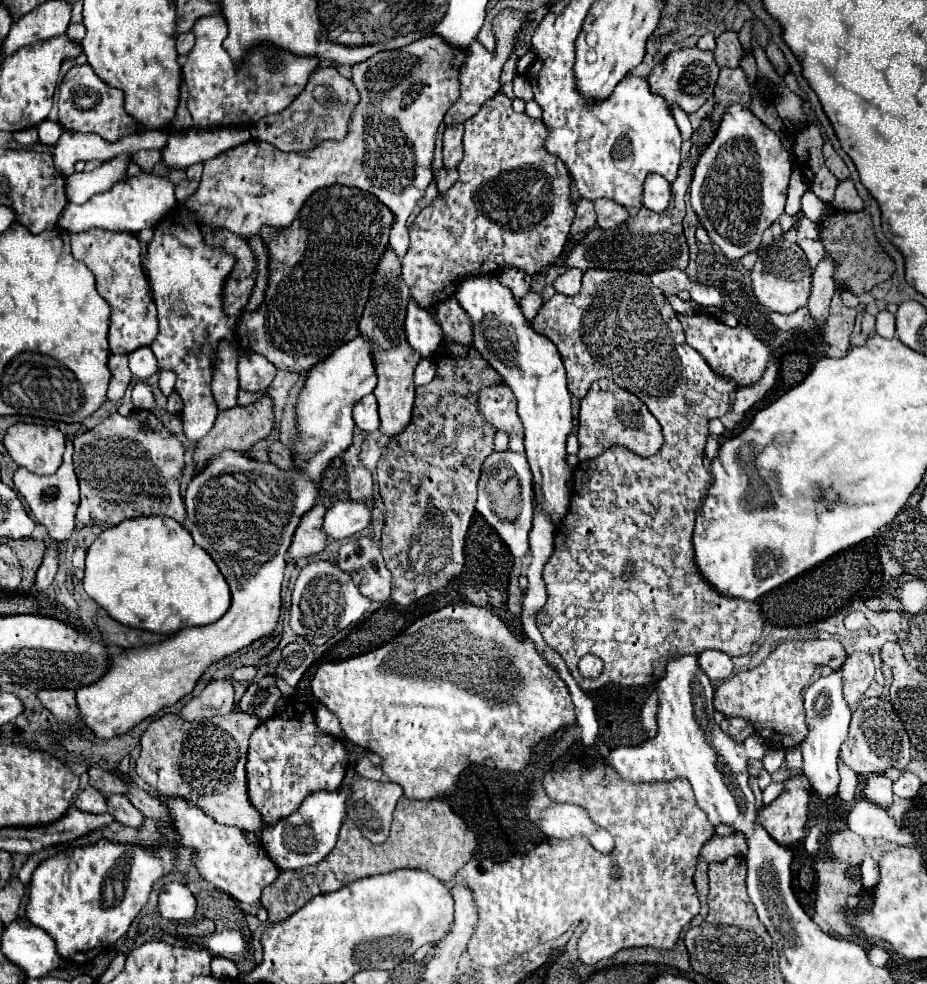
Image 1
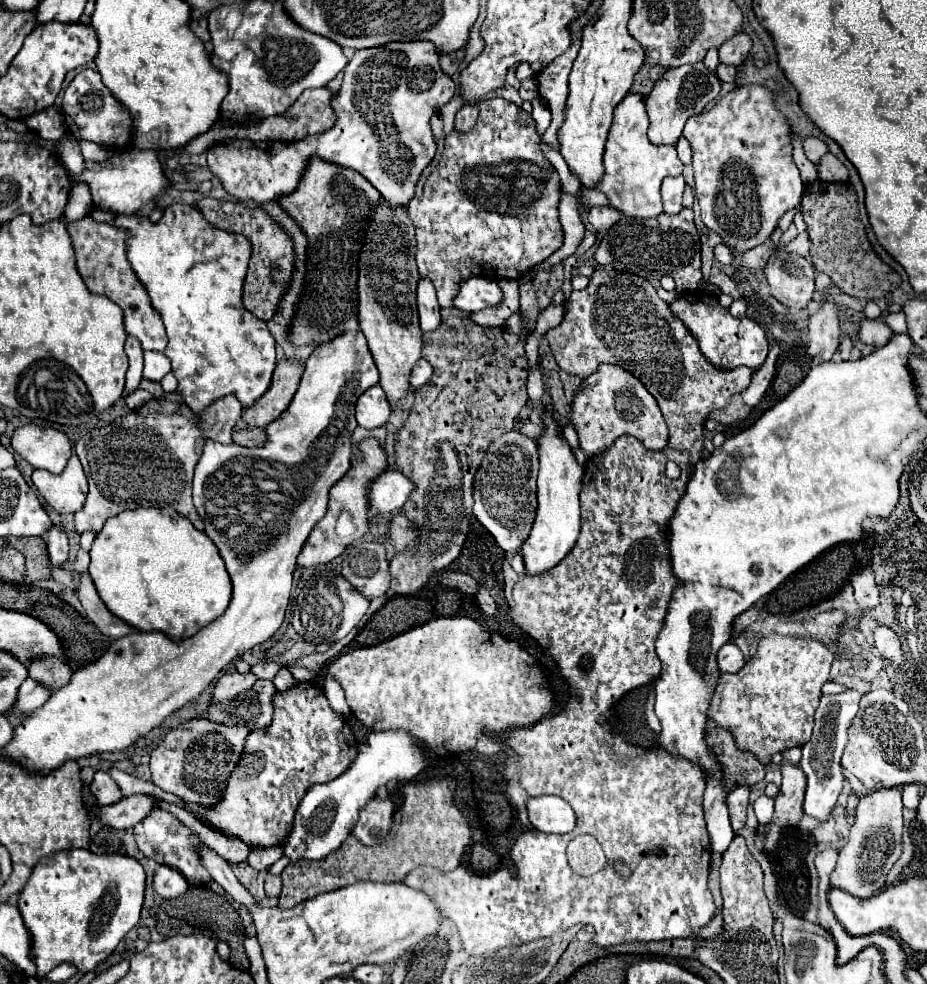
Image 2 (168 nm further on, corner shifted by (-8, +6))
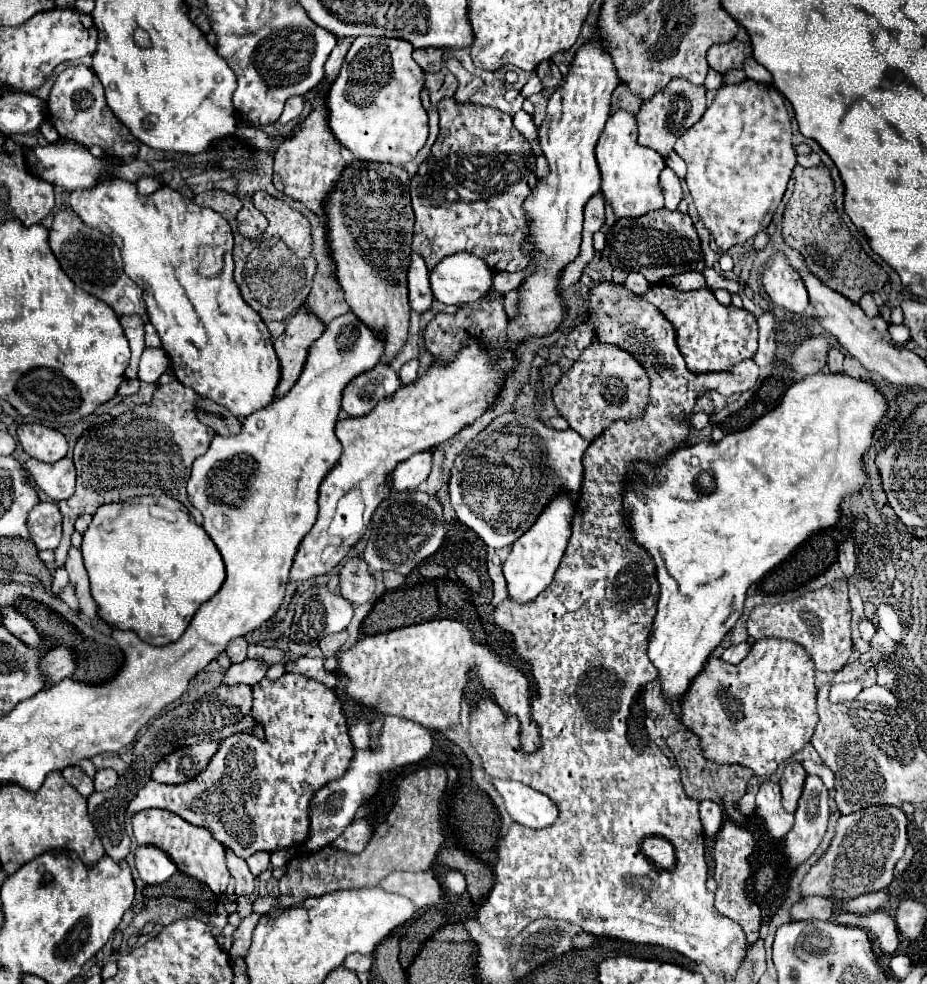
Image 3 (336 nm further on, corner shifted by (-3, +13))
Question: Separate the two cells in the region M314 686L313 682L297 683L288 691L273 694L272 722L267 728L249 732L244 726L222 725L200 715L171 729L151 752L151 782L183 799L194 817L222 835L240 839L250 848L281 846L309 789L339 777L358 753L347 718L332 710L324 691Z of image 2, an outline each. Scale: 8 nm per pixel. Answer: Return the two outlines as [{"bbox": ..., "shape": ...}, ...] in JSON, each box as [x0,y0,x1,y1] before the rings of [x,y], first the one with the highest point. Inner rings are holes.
[{"bbox":[185,682,358,848],"shape":[[[313,682],[297,683],[288,691],[273,694],[272,722],[267,728],[249,732],[240,760],[228,777],[219,802],[211,807],[185,803],[202,824],[227,837],[240,839],[250,848],[281,846],[292,831],[297,808],[309,789],[336,779],[348,769],[358,753],[358,743],[347,718],[332,710],[324,691],[314,686],[317,685]]]},{"bbox":[151,715,249,807],"shape":[[[202,715],[196,716],[171,729],[151,752],[151,782],[184,802],[211,807],[222,798],[227,779],[243,753],[248,734],[249,730],[244,726],[222,725],[208,721]]]}]

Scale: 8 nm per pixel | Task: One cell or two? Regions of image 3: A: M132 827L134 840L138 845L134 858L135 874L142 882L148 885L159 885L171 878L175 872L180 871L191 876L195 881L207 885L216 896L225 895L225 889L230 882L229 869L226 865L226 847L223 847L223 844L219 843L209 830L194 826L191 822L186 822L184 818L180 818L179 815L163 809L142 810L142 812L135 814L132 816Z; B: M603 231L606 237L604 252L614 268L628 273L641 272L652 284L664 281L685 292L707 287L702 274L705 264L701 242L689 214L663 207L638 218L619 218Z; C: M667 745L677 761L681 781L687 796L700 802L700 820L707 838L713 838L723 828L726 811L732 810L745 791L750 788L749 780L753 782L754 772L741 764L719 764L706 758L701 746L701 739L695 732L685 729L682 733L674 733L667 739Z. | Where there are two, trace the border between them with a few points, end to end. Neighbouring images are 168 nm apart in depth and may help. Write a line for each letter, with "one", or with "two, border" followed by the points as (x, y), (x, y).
A: two, border (138, 846), (153, 845), (160, 849), (174, 863), (178, 870)
B: two, border (702, 272), (696, 270), (682, 271), (669, 276), (664, 281)
C: two, border (700, 803), (705, 799), (712, 800), (725, 811)

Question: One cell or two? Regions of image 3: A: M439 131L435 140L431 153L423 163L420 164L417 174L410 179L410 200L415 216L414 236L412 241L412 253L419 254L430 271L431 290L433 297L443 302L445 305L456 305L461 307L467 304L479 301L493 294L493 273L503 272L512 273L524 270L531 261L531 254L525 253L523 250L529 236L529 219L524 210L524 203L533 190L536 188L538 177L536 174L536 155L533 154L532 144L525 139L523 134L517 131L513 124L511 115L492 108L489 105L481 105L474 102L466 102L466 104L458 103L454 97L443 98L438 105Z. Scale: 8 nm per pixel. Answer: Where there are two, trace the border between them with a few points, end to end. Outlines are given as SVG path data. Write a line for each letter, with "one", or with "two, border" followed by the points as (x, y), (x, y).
A: two, border (430, 271), (446, 255), (459, 250), (474, 254), (493, 272)

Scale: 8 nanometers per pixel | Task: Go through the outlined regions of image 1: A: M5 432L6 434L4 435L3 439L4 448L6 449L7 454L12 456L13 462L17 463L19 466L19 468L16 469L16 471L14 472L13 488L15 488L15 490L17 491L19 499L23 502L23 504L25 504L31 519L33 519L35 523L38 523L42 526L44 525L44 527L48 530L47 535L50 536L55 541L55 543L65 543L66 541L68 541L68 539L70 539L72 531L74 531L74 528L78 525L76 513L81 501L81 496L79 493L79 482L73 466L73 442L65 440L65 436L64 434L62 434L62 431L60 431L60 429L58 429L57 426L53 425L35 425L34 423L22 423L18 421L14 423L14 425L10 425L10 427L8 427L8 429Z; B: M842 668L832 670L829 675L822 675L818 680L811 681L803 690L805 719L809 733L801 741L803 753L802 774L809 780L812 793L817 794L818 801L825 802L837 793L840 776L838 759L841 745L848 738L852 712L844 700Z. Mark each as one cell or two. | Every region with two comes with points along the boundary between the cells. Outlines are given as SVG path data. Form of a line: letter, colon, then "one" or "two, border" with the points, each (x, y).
A: two, border (65, 440), (62, 460), (53, 472), (37, 474), (23, 466), (19, 467)
B: one

